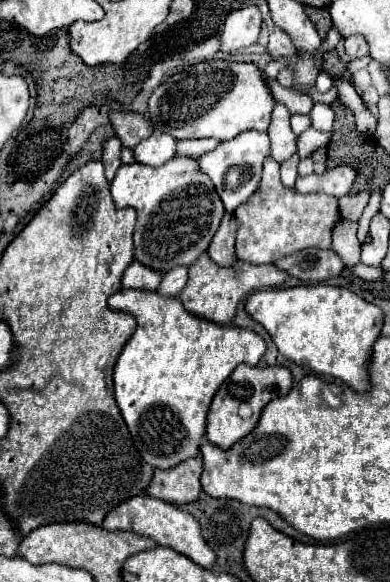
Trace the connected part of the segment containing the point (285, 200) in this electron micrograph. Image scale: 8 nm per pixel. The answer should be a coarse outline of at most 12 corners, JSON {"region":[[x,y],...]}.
{"region":[[268,158],[234,210],[236,256],[276,262],[330,248],[336,196],[300,194]]}

